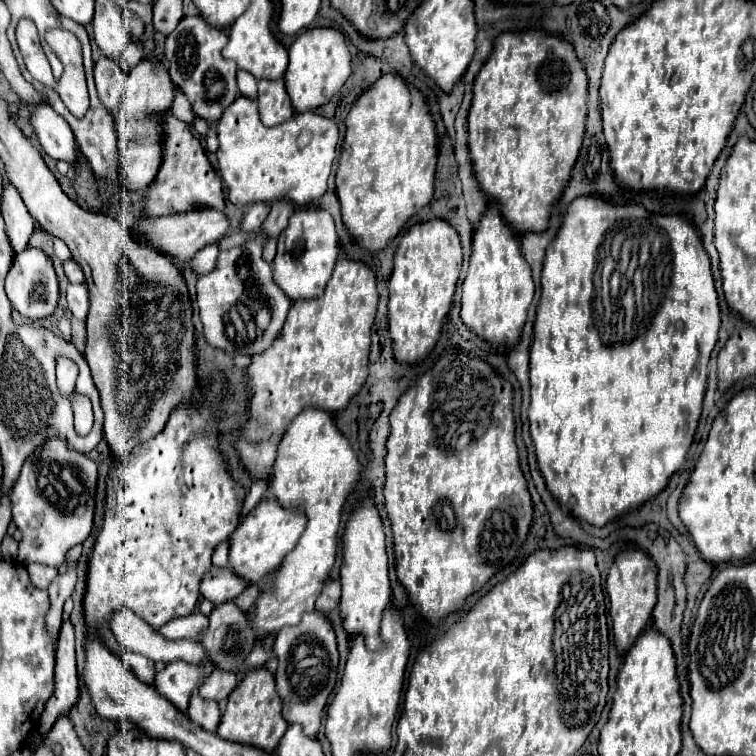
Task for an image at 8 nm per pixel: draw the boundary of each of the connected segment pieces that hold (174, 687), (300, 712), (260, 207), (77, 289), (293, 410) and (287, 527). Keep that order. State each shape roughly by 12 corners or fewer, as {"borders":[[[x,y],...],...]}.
{"borders":[[[169,663],[157,691],[181,713],[213,671],[211,663]],[[329,615],[277,633],[287,723],[315,737],[339,665]],[[253,203],[243,231],[257,231],[269,215],[269,203]],[[67,287],[67,303],[77,319],[87,319],[89,289]],[[339,249],[249,365],[237,441],[253,477],[305,407],[343,411],[367,377],[377,277]],[[263,499],[229,537],[249,583],[275,571],[305,531],[301,507]]]}

